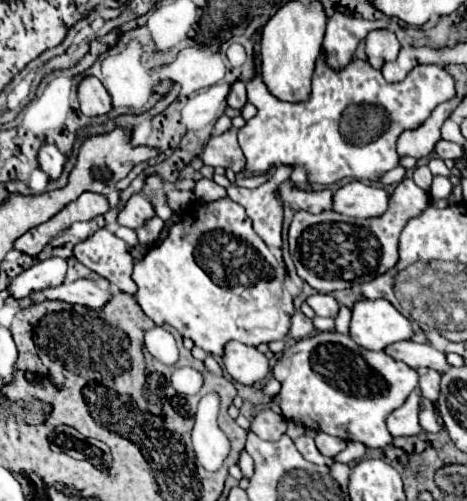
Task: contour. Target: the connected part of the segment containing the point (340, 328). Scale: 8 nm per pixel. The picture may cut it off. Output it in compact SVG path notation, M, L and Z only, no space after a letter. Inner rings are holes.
M342 307L340 313L338 313L336 331L342 333L342 335L348 335L348 331L350 331L350 309L348 307Z

